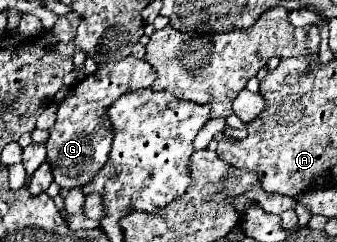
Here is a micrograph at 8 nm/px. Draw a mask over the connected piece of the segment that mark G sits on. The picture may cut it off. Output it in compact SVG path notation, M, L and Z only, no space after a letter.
M127 56L119 62L99 64L95 74L77 82L69 90L65 100L59 104L57 120L49 130L49 140L45 144L47 162L51 164L53 178L61 188L69 190L93 180L99 168L103 168L111 148L111 126L107 124L107 116L103 116L105 108L125 92L137 88L149 88L153 80L155 80L155 72L145 60Z

